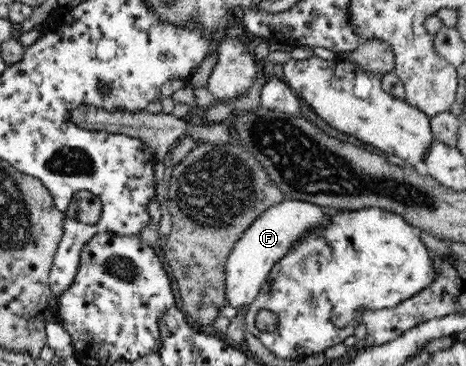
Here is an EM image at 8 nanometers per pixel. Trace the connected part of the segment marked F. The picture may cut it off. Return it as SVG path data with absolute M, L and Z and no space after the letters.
M283 200L256 218L234 244L225 263L226 300L232 308L249 308L257 299L271 267L312 228L329 222L328 209L300 200Z

